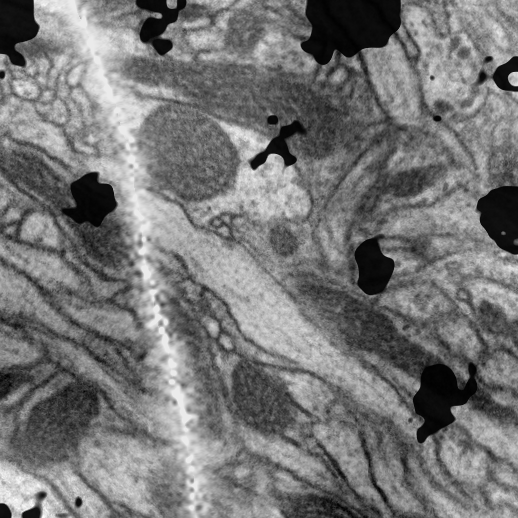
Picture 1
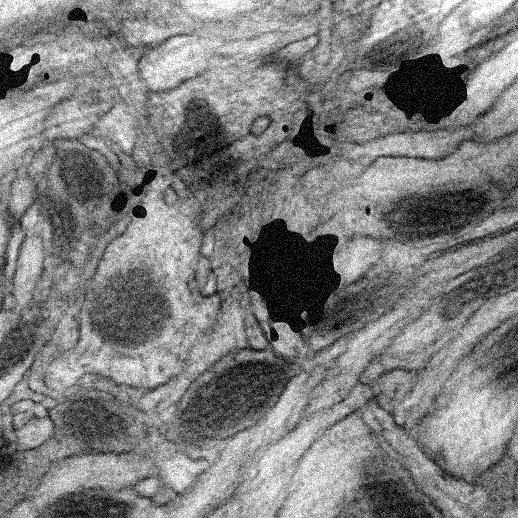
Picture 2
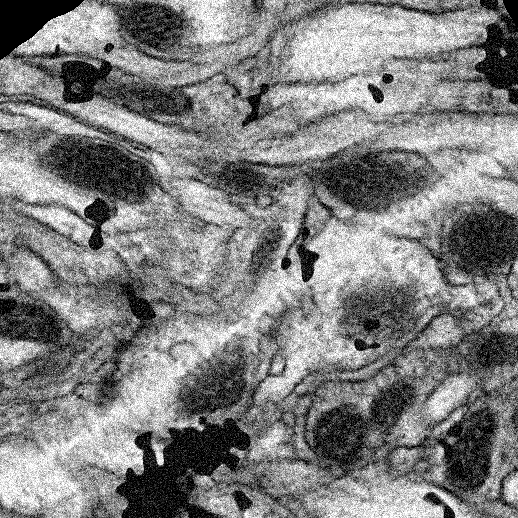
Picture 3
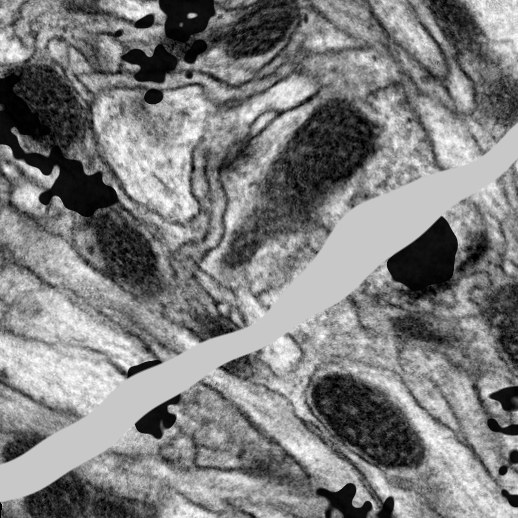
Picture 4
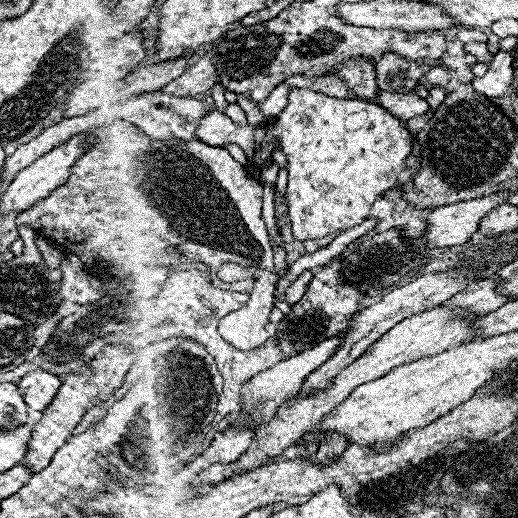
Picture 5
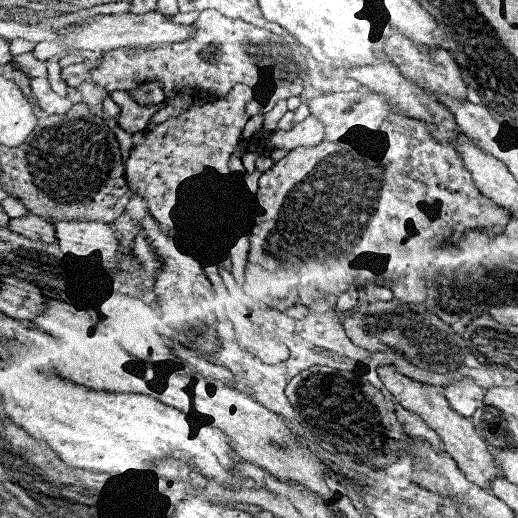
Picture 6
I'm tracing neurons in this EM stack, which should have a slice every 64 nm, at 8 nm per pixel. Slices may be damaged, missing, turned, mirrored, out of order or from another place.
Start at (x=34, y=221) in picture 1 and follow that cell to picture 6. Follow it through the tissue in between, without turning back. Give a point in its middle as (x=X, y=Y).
(x=39, y=230)

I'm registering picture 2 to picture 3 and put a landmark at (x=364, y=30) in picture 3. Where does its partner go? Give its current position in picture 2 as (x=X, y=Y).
(x=330, y=485)

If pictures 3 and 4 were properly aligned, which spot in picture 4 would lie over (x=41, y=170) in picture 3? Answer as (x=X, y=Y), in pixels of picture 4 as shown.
(x=421, y=450)

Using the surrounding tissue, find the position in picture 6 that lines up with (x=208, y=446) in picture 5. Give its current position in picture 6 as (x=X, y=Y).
(x=301, y=444)

